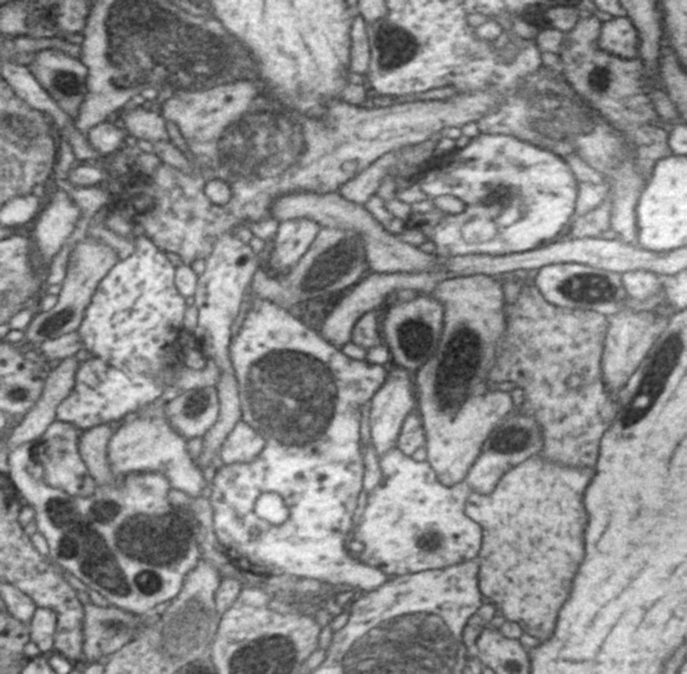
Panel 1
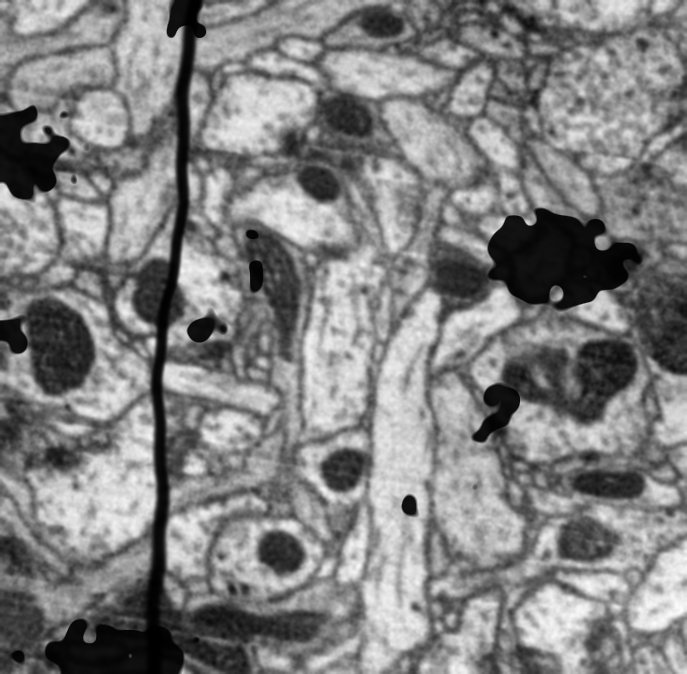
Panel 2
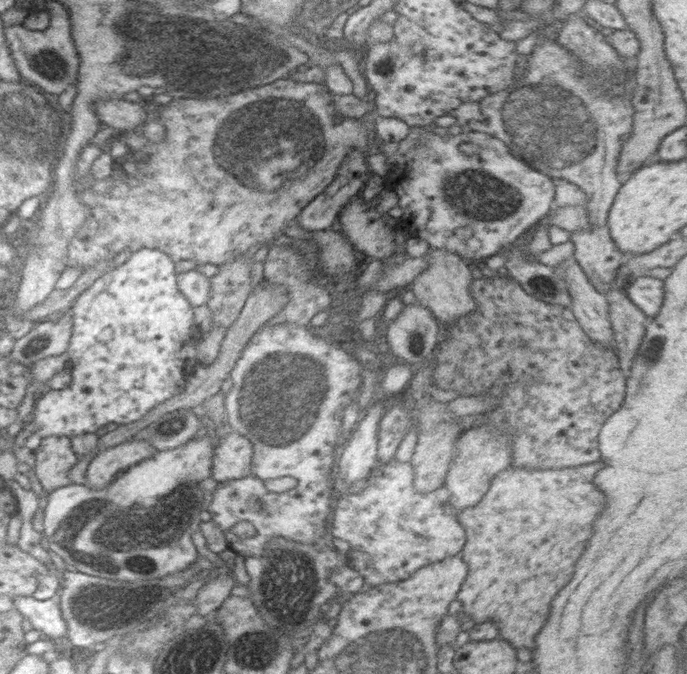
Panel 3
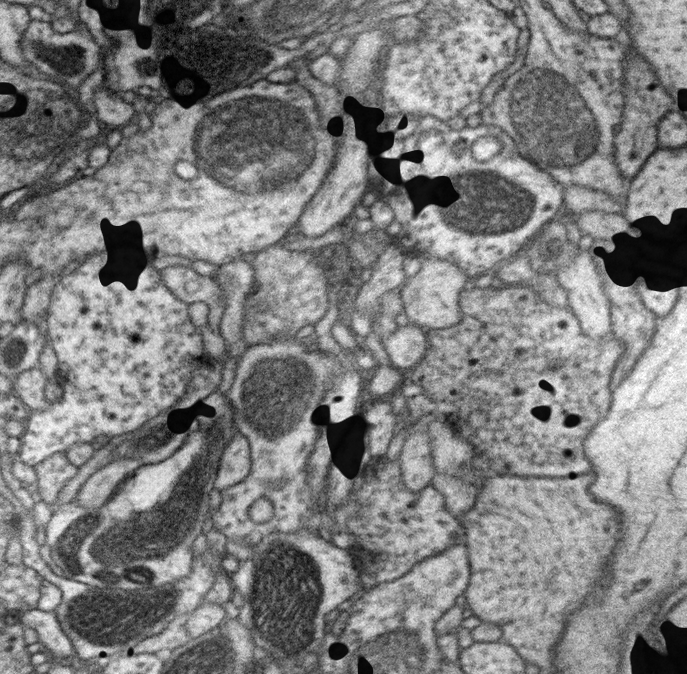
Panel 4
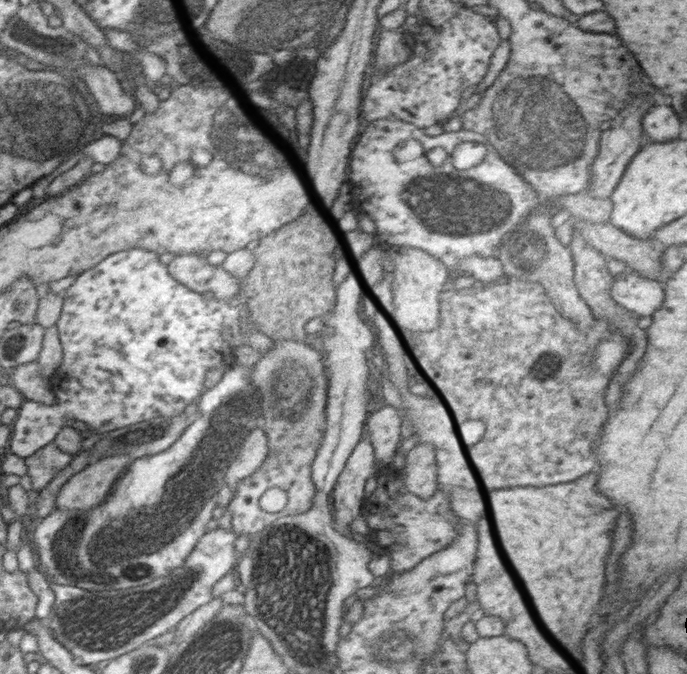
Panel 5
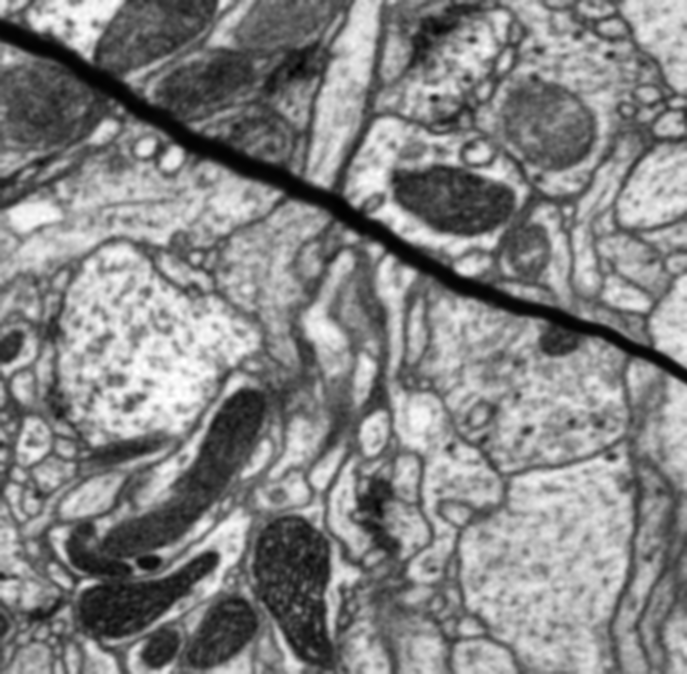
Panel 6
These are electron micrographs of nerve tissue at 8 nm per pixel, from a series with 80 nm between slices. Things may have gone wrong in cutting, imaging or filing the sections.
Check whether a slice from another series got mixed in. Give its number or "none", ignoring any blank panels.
2

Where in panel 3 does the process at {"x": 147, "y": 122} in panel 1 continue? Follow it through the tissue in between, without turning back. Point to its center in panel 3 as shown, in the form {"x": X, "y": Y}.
{"x": 120, "y": 114}

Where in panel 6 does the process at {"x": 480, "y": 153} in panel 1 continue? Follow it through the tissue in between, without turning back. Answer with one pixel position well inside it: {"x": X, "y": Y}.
{"x": 432, "y": 196}

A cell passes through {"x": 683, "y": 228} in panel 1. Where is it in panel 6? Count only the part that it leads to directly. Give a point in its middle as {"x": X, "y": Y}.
{"x": 667, "y": 181}

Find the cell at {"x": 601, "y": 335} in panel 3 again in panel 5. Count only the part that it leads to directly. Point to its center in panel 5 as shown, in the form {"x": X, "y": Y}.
{"x": 535, "y": 254}

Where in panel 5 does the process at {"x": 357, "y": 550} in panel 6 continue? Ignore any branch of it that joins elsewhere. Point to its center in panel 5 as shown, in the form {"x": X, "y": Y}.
{"x": 349, "y": 495}

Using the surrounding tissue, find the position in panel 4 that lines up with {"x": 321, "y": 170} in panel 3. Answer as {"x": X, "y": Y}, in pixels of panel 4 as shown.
{"x": 313, "y": 176}

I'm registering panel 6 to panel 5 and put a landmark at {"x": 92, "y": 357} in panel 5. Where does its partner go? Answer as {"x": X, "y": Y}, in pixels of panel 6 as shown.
{"x": 90, "y": 362}

